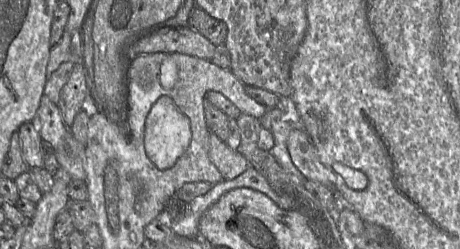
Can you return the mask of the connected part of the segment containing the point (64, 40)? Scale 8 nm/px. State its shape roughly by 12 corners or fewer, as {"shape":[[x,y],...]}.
{"shape":[[81,30],[64,31],[51,48],[47,78],[65,62],[82,63]]}

